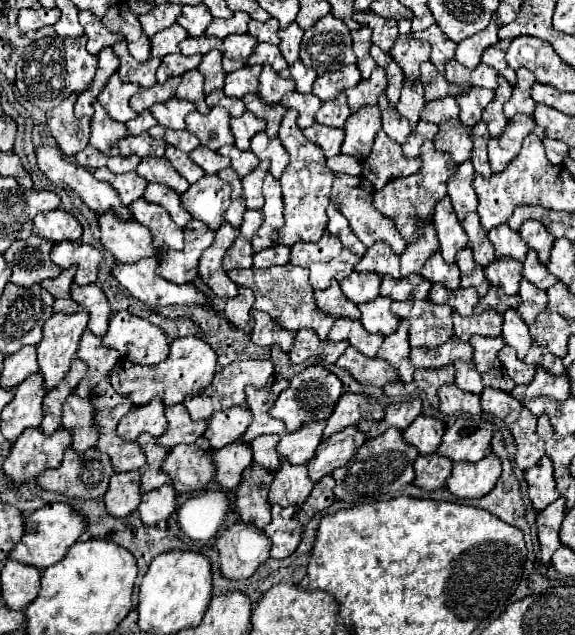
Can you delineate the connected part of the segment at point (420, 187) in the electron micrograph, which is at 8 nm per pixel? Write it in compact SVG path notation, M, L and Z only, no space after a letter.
M426 141L420 149L420 157L422 157L422 169L406 179L396 179L390 181L388 185L384 185L380 191L374 193L372 205L378 213L382 213L384 217L394 221L394 227L398 229L398 233L410 243L414 241L414 231L420 231L420 223L432 221L432 213L436 203L446 195L446 187L448 187L448 179L456 173L458 165L452 161L452 157L444 157L444 153L436 153L434 143Z

